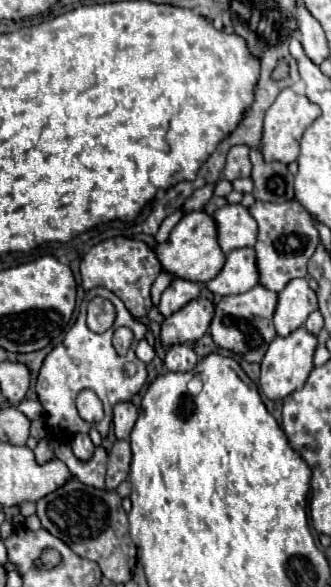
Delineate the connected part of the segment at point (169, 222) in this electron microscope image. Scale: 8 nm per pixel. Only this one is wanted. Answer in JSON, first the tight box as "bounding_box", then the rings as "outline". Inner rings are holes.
{"bounding_box":[155,207,183,244],"outline":[[[181,207],[180,209],[177,209],[174,213],[165,218],[157,234],[155,235],[155,240],[158,244],[163,243],[168,239],[172,229],[182,217],[183,213]]]}

